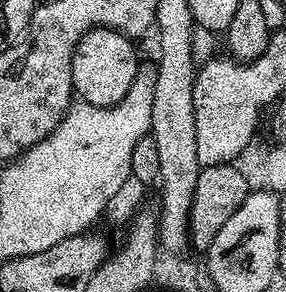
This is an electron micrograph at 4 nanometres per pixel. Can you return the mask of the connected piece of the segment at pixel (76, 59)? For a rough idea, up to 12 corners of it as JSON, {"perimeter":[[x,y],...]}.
{"perimeter":[[91,29],[71,60],[71,87],[93,107],[121,103],[141,68],[136,42]]}

